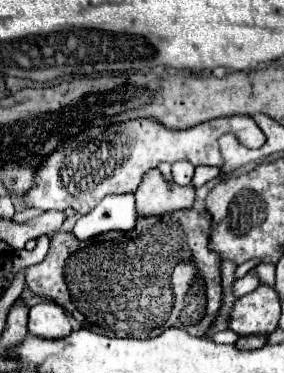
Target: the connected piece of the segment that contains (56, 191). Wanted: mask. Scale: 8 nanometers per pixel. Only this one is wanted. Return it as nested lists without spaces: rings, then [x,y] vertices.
[[[232,115],[212,119],[200,125],[194,125],[184,131],[168,129],[156,119],[132,119],[120,125],[104,125],[84,129],[76,137],[68,137],[40,169],[36,169],[36,185],[24,195],[16,195],[20,203],[26,207],[34,207],[40,211],[64,211],[72,207],[76,213],[90,213],[104,195],[112,193],[128,193],[136,191],[144,173],[158,167],[158,163],[174,163],[188,159],[192,165],[222,165],[222,153],[218,147],[218,139],[224,133],[232,133],[240,145],[248,149],[260,149],[266,143],[266,137],[260,127],[256,127],[254,117],[248,115]]]

